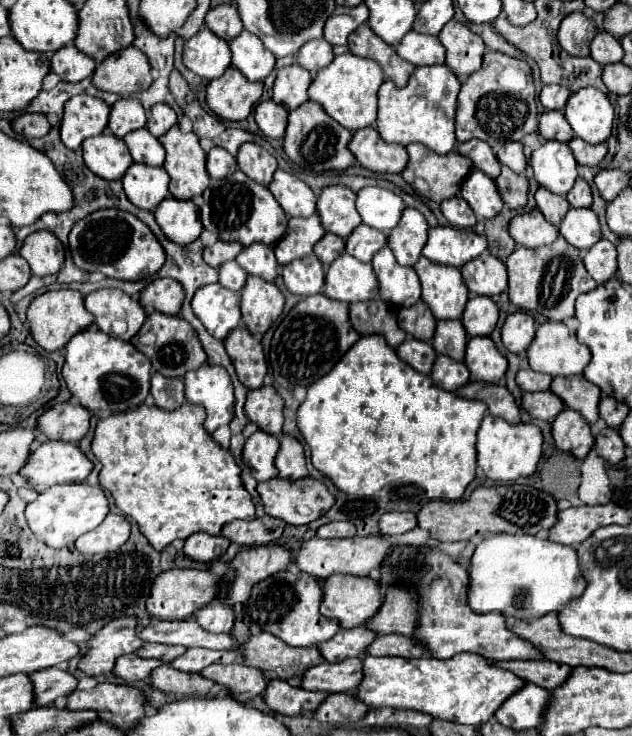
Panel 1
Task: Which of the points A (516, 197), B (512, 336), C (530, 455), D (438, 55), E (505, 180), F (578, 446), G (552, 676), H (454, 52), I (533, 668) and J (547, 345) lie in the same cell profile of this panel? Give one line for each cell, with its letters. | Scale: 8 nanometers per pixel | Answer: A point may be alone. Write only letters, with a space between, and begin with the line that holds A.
A E
B
C
D
F
G I
H
J

